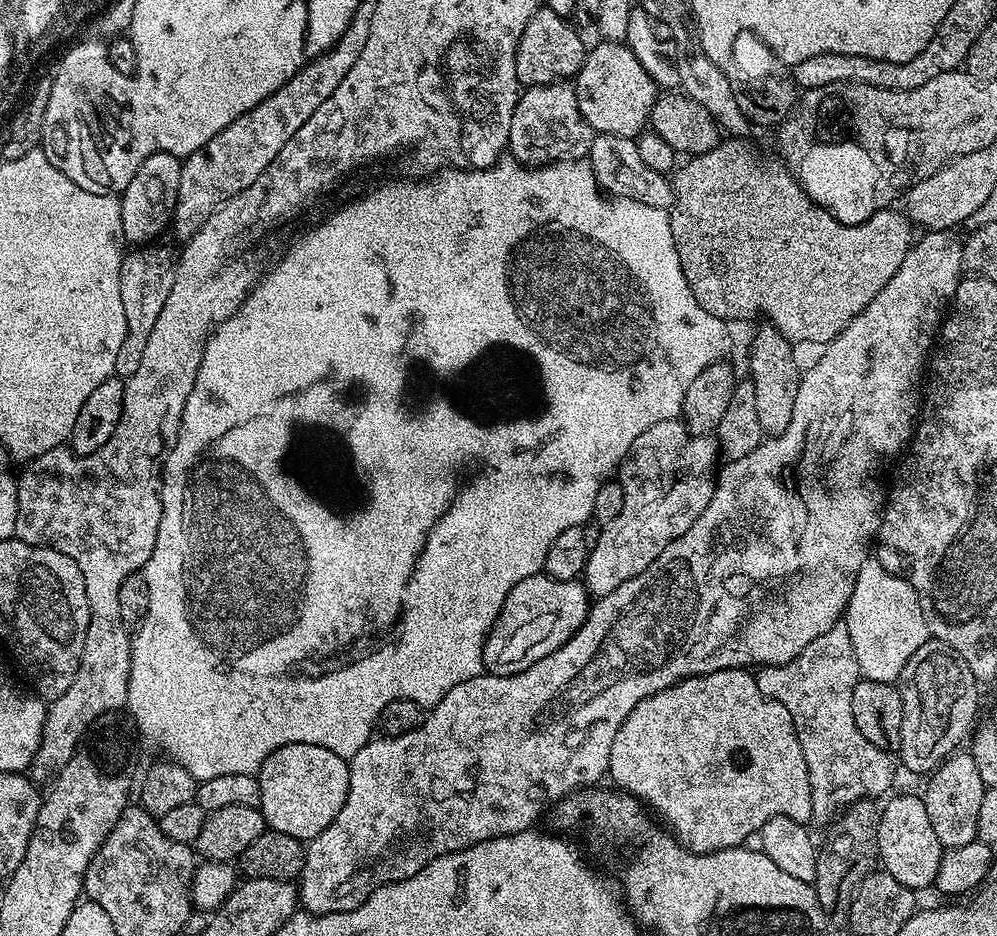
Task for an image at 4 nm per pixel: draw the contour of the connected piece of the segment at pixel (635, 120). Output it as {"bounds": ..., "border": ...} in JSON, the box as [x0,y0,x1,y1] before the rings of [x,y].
{"bounds":[572,40,658,139],"border":[[[602,40],[599,41],[598,44],[598,46],[594,47],[593,49],[591,47],[585,53],[584,62],[572,80],[572,85],[575,90],[575,97],[578,99],[578,110],[581,111],[583,118],[586,119],[587,124],[590,125],[595,133],[610,133],[614,134],[615,136],[637,139],[642,131],[647,127],[647,124],[649,123],[651,117],[652,108],[656,104],[656,98],[658,95],[656,84],[653,83],[650,76],[646,74],[646,70],[643,70],[642,64],[638,62],[637,56],[629,50],[628,46],[625,43]]]}

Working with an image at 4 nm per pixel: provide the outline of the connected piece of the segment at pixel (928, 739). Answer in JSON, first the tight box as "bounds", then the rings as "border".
{"bounds":[898,638,981,773],"border":[[[929,638],[910,655],[901,670],[898,687],[902,694],[899,763],[904,763],[912,772],[931,773],[961,747],[959,744],[963,742],[964,735],[966,740],[973,731],[972,723],[980,708],[981,685],[974,678],[970,666],[962,662],[953,648]]]}

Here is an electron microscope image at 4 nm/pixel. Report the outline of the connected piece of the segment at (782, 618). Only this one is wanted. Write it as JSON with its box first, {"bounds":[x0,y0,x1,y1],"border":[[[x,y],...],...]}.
{"bounds":[298,230,963,916],"border":[[[928,230],[924,237],[917,239],[909,248],[906,258],[902,258],[902,266],[874,294],[874,298],[837,334],[833,340],[823,345],[820,357],[812,365],[803,369],[798,398],[794,398],[794,415],[790,417],[790,426],[780,436],[765,439],[746,458],[738,458],[725,463],[719,469],[715,479],[716,489],[710,498],[710,506],[698,514],[698,522],[682,534],[682,538],[674,538],[642,574],[622,582],[618,590],[610,590],[610,594],[599,597],[589,607],[586,622],[570,637],[554,654],[534,662],[525,672],[509,676],[494,676],[481,674],[466,682],[458,682],[442,702],[438,702],[425,715],[422,723],[410,734],[401,736],[384,736],[368,741],[358,754],[350,758],[350,790],[346,794],[346,802],[342,810],[338,810],[338,818],[322,830],[322,834],[307,841],[304,853],[304,868],[298,877],[298,891],[303,911],[314,916],[325,916],[331,912],[349,912],[362,902],[368,900],[368,895],[375,892],[383,884],[393,884],[399,880],[418,874],[434,858],[457,852],[463,848],[474,846],[478,842],[493,840],[499,836],[513,836],[516,832],[527,832],[532,824],[551,804],[559,805],[565,798],[581,791],[591,789],[600,779],[605,779],[608,763],[610,762],[610,746],[614,746],[614,738],[622,722],[648,696],[658,694],[680,680],[691,676],[710,674],[714,670],[727,668],[748,668],[755,666],[775,666],[785,664],[814,638],[826,634],[835,624],[841,623],[848,608],[851,595],[854,593],[855,580],[862,566],[870,559],[880,530],[880,519],[884,517],[884,502],[886,499],[886,480],[883,480],[883,468],[888,460],[895,461],[909,447],[912,434],[918,423],[918,413],[922,408],[922,381],[926,376],[926,361],[934,348],[938,329],[942,323],[942,314],[947,313],[952,296],[962,279],[963,243],[952,237],[948,230]]]}

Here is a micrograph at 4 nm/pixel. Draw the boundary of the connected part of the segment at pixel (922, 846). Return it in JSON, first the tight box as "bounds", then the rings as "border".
{"bounds":[878,795,946,890],"border":[[[919,795],[896,796],[888,805],[880,808],[878,850],[878,860],[883,871],[898,878],[902,886],[921,890],[931,889],[935,885],[938,862],[942,862],[946,849],[938,842],[938,834],[934,834],[934,826],[930,826],[926,806]]]}

